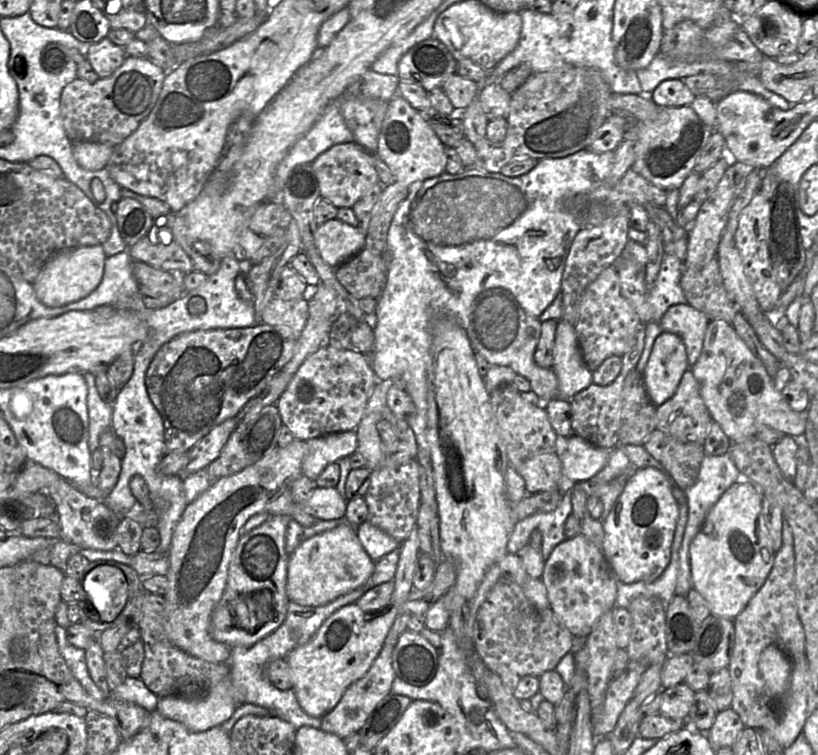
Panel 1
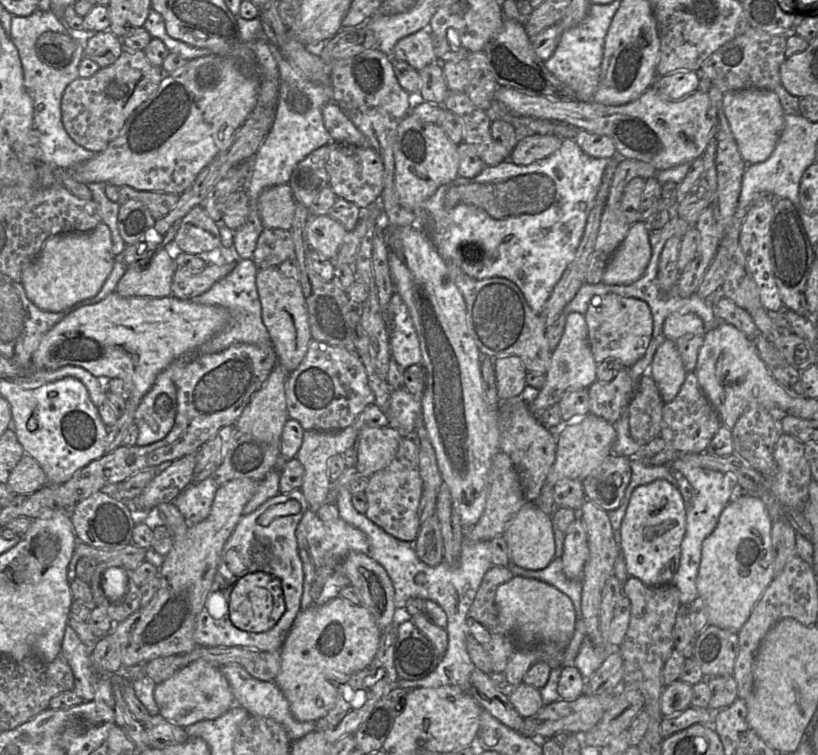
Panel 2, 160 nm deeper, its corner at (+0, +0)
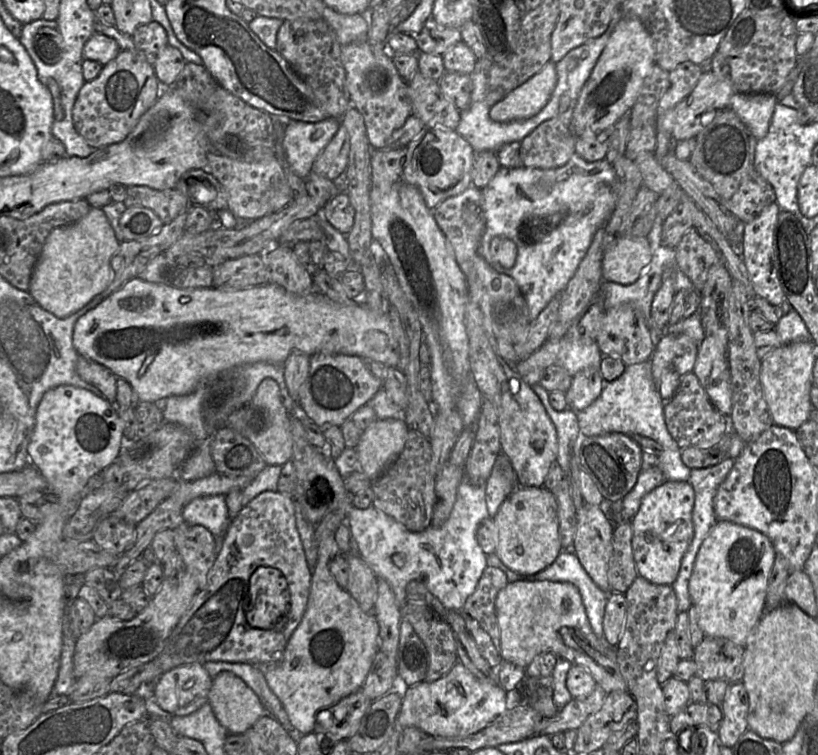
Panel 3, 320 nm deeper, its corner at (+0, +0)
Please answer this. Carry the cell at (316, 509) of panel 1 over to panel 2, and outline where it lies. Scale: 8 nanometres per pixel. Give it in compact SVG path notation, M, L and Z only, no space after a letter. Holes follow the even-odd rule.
M301 489L288 494L279 493L261 504L255 511L242 515L225 543L221 561L205 603L197 615L194 641L197 646L247 647L260 651L280 651L294 620L301 610L304 570L298 552L296 528L310 506ZM265 572L281 580L286 610L281 619L268 631L252 633L238 629L229 616L229 600L236 582L247 574Z

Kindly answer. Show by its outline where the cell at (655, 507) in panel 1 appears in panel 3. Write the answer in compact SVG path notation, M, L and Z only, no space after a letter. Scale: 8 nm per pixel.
M665 481L646 494L632 518L632 549L638 575L657 585L672 585L693 537L695 492L688 481Z

